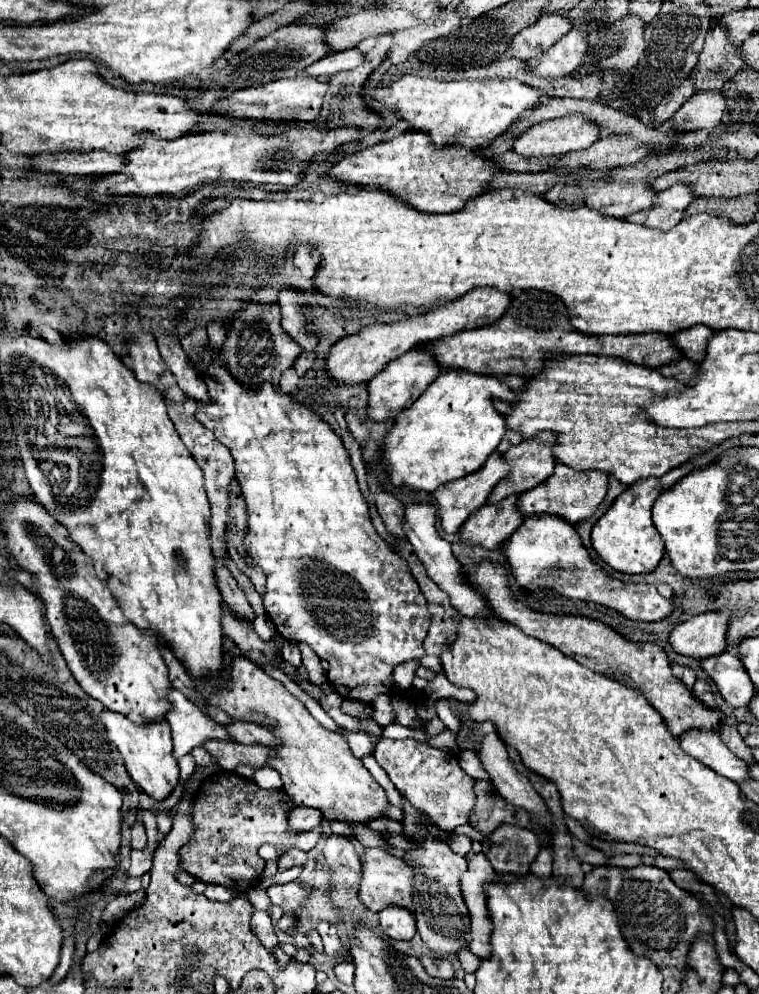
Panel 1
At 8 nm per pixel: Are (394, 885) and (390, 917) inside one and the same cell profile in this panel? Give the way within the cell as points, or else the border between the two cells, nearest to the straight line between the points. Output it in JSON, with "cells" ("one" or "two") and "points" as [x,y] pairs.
{"cells":"two","points":[[379,913],[380,911],[383,911],[385,908],[388,907],[406,908],[410,913],[414,913]]}

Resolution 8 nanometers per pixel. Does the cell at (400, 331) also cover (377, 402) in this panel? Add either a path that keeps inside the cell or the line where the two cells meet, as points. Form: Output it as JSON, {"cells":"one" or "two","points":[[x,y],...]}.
{"cells":"two","points":[[368,383],[375,374],[381,372],[395,358],[399,358],[399,356],[406,354],[409,350],[421,348]]}

